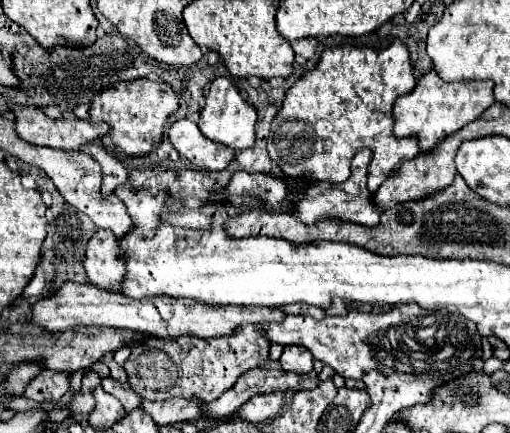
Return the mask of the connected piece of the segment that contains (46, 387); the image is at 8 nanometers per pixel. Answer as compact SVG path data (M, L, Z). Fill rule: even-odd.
M42 371L40 375L36 375L26 391L22 393L22 397L32 399L36 403L44 403L44 401L58 401L66 391L68 391L68 383L70 383L70 375L72 373L60 373L60 371Z

